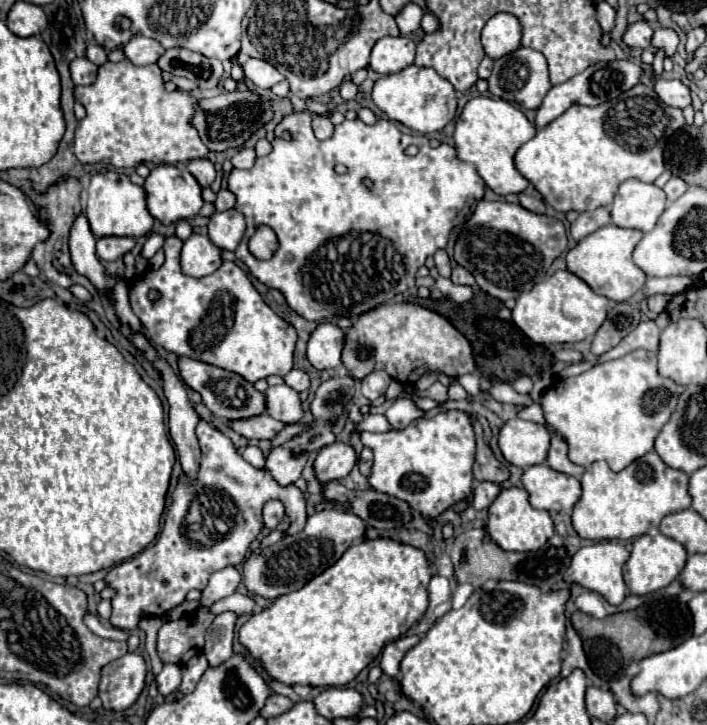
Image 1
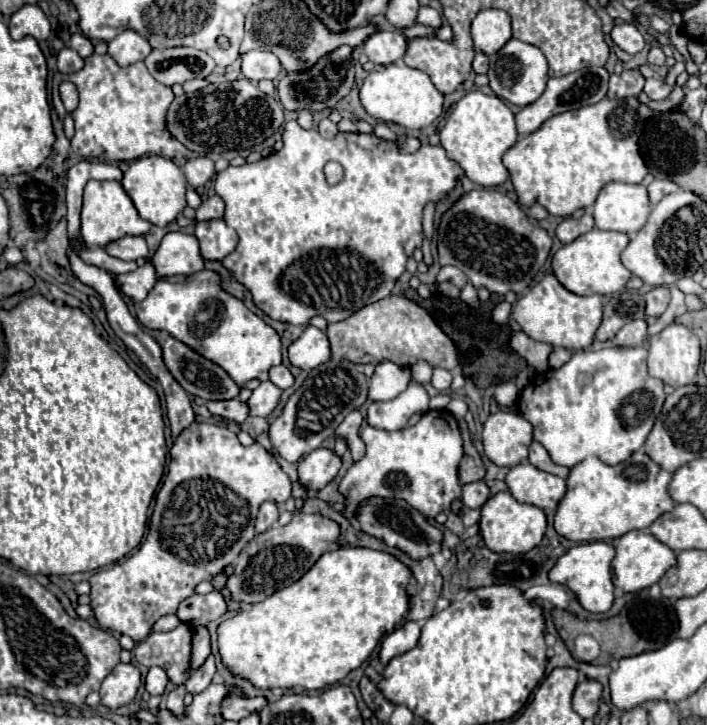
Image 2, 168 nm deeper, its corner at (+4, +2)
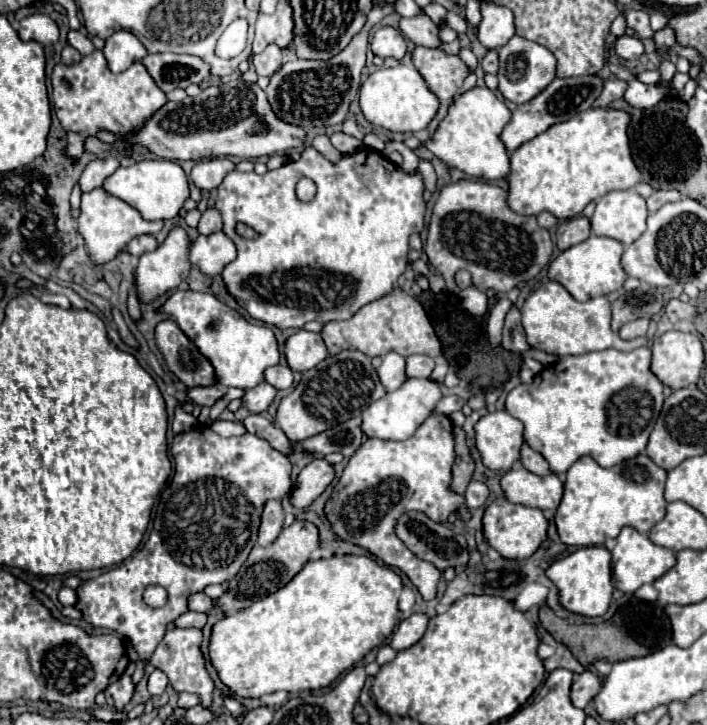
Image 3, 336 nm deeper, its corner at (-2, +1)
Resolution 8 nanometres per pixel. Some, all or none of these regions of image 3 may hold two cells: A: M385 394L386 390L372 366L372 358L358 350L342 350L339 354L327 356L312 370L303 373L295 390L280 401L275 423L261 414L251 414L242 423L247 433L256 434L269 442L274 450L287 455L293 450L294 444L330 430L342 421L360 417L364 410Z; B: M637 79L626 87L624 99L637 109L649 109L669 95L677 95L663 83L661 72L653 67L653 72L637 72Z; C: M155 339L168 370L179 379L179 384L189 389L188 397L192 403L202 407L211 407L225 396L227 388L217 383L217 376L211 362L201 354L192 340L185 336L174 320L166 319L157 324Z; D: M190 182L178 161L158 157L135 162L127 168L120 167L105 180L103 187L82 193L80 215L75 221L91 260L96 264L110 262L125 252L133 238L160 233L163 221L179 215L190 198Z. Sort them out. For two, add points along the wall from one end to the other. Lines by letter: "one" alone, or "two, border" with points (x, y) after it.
A: two, border (275, 422), (284, 435), (295, 443)
B: two, border (637, 79), (645, 83), (663, 83)
C: two, border (217, 383), (206, 386), (194, 386), (189, 389)
D: two, border (101, 187), (129, 203), (145, 219), (162, 222)

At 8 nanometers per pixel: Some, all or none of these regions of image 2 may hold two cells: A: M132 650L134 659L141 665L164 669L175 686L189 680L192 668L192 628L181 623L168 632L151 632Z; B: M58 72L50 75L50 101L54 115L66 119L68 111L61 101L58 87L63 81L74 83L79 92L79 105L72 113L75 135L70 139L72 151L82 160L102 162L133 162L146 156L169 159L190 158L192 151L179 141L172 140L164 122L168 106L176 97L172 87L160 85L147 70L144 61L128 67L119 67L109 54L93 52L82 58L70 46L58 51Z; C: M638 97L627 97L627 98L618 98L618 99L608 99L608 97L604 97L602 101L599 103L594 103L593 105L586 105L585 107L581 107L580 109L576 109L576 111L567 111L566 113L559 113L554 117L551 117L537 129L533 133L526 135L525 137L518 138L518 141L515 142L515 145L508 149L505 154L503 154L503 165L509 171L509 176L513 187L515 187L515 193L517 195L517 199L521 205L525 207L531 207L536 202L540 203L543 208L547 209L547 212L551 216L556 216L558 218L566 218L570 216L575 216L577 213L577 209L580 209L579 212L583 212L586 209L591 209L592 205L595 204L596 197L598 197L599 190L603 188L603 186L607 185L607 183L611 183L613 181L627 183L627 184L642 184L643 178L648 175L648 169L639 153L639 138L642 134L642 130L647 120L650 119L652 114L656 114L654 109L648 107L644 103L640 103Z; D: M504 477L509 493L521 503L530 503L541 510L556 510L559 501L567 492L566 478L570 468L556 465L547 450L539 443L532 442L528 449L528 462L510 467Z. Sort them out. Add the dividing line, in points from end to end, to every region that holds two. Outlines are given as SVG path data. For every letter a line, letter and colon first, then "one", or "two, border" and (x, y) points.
A: one
B: two, border (84, 58), (82, 66), (78, 70), (70, 73), (58, 72)
C: one
D: two, border (528, 462), (536, 468), (560, 476), (565, 480)

